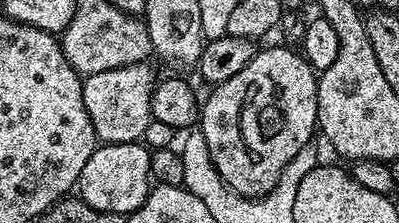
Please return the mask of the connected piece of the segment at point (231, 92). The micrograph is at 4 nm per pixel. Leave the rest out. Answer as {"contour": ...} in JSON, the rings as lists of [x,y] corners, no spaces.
{"contour":[[[286,44],[279,45],[270,46],[267,50],[259,49],[254,58],[248,60],[248,64],[244,64],[244,68],[240,68],[240,72],[236,72],[236,76],[232,76],[232,80],[224,80],[223,83],[215,85],[210,90],[211,94],[204,98],[204,103],[200,108],[200,129],[204,140],[208,140],[208,152],[212,156],[212,164],[216,168],[216,172],[220,172],[223,180],[237,194],[243,194],[246,198],[262,198],[268,192],[272,192],[272,188],[276,188],[276,184],[284,171],[291,169],[296,152],[300,152],[300,148],[311,145],[313,138],[310,137],[316,134],[318,124],[318,74],[297,49]]]}

